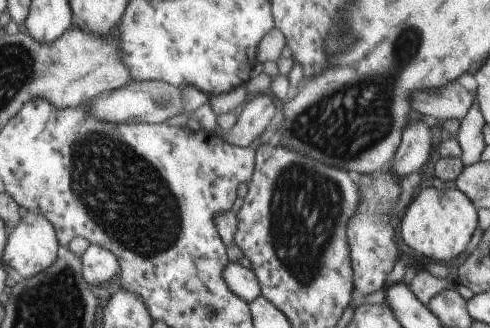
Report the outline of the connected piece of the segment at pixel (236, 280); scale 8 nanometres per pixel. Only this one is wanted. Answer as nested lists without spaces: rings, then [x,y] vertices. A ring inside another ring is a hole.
[[[230,262],[229,268],[225,268],[225,280],[228,281],[229,288],[249,304],[263,294],[257,274],[243,264]]]

